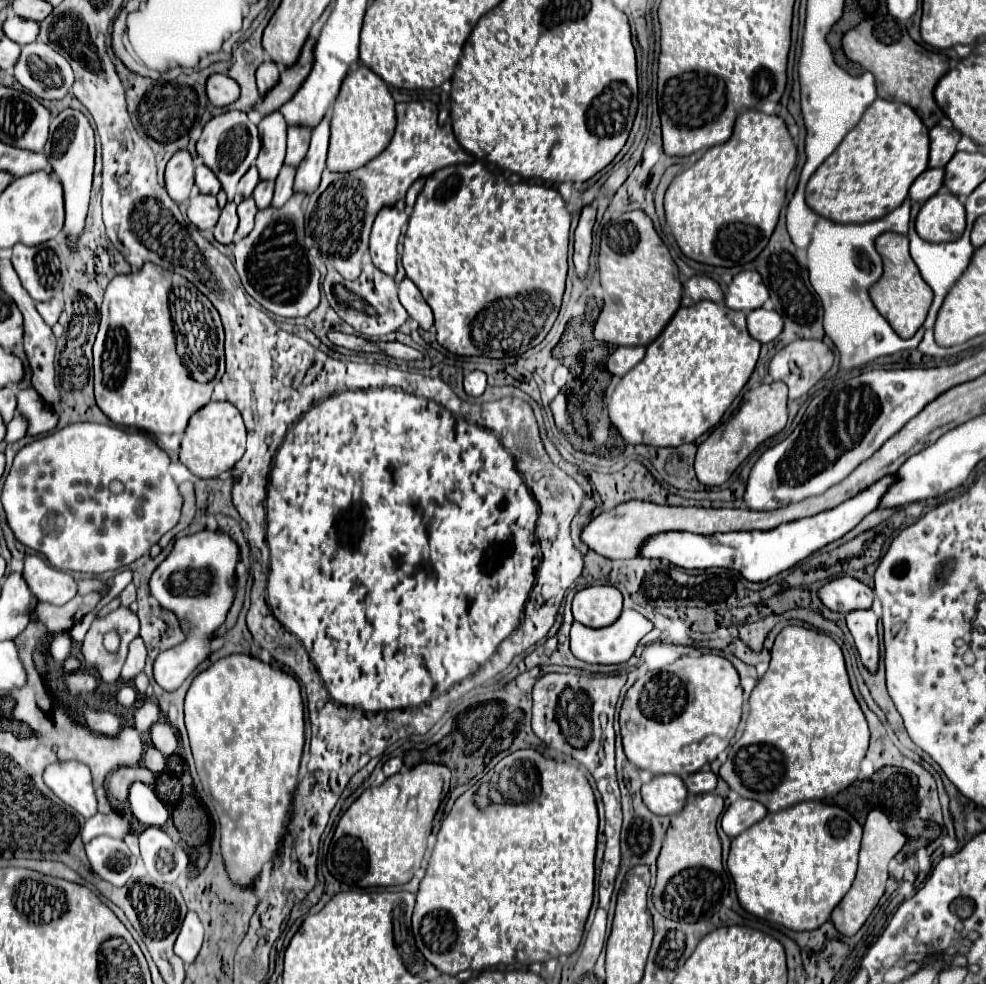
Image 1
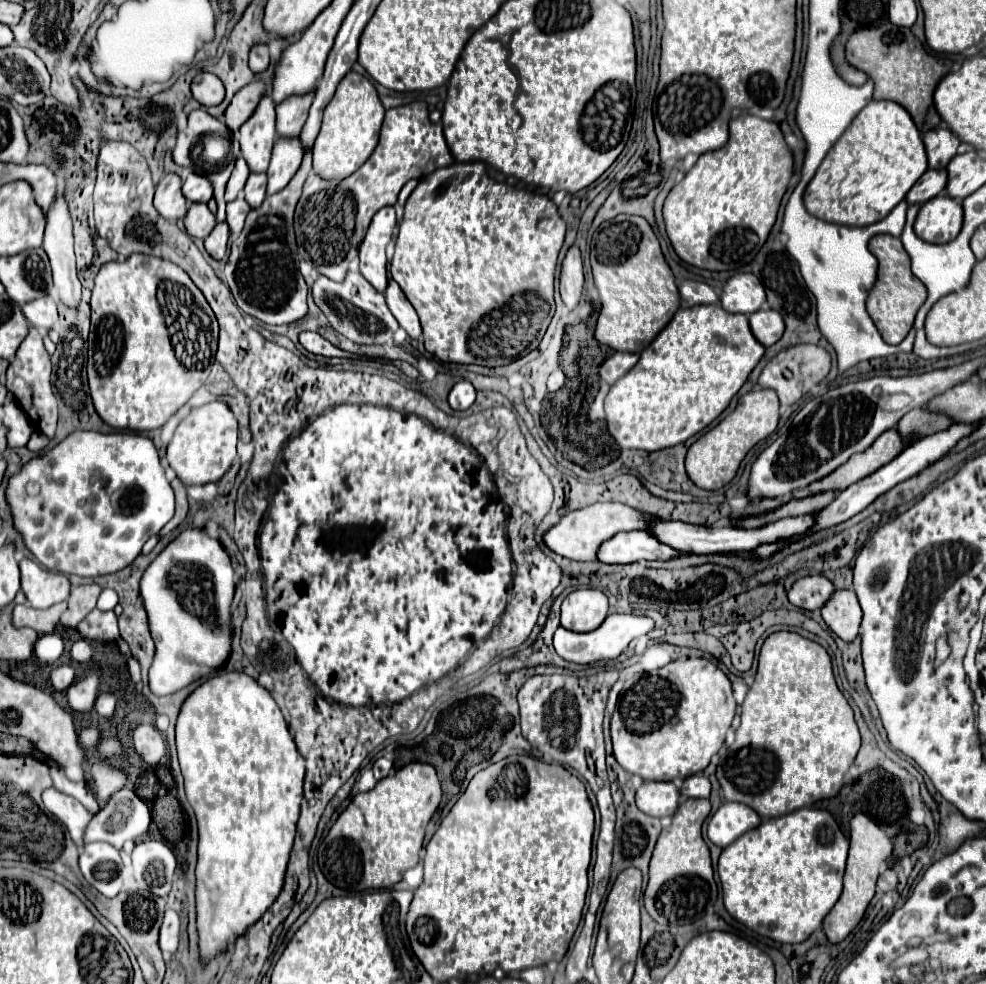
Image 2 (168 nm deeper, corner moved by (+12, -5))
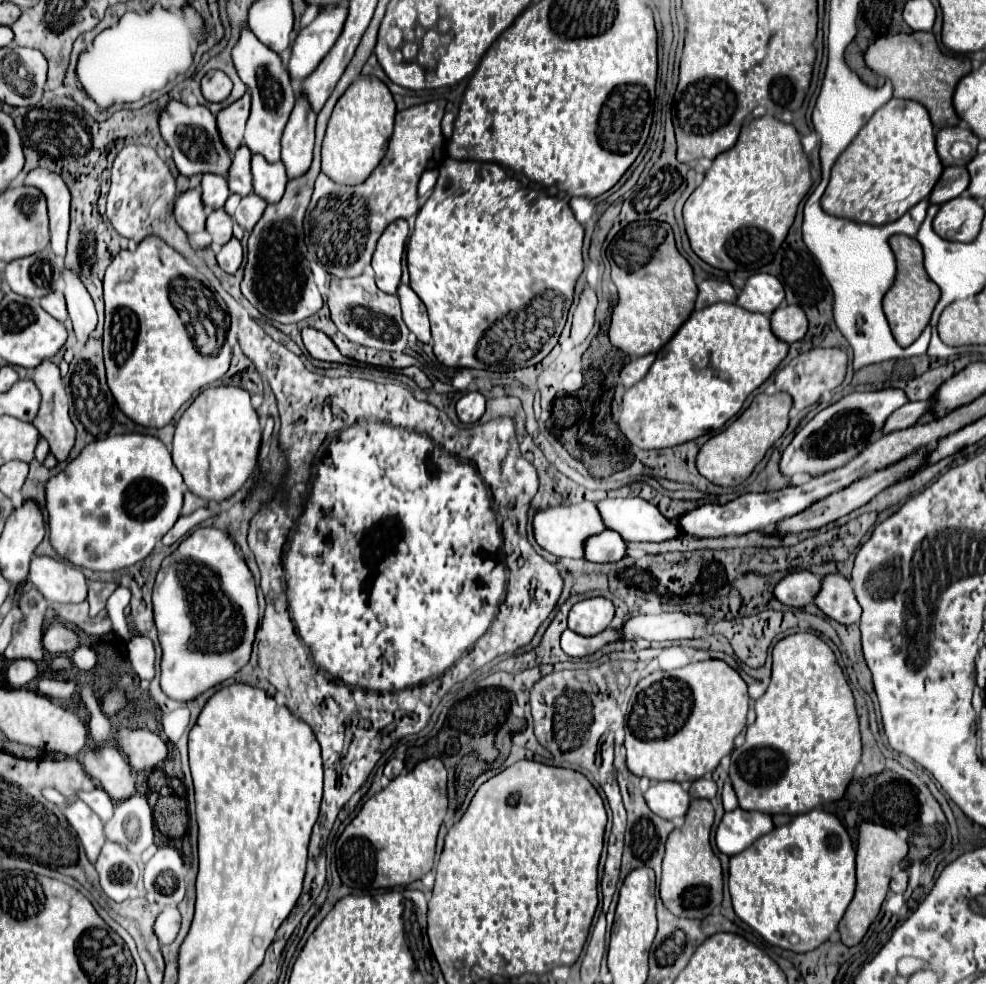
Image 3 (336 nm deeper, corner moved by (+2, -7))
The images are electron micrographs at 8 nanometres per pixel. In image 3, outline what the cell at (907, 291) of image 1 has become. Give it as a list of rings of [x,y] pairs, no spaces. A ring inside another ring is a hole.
[[[895,234],[889,240],[889,246],[897,260],[897,276],[895,276],[893,286],[887,290],[887,294],[883,298],[883,312],[887,316],[887,322],[891,326],[891,332],[893,332],[893,338],[897,340],[897,344],[911,346],[919,338],[923,328],[929,324],[931,312],[939,300],[939,286],[927,276],[927,272],[923,268],[923,250],[915,238]]]

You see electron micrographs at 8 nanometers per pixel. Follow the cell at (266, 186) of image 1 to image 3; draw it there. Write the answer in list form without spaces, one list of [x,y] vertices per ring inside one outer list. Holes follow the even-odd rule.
[[[255,154],[251,160],[251,172],[253,172],[253,192],[261,196],[267,204],[279,202],[287,184],[283,162],[269,164],[267,160],[263,160],[263,156]]]

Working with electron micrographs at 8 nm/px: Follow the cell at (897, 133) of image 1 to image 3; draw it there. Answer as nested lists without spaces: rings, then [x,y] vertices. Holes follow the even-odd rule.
[[[891,98],[861,128],[837,158],[821,208],[837,218],[865,224],[887,224],[929,196],[943,172],[935,150],[935,132],[927,110],[919,102]]]

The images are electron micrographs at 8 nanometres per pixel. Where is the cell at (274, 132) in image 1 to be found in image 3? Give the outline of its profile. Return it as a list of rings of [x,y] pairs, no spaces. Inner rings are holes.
[[[249,28],[241,32],[241,38],[235,44],[231,56],[239,78],[249,86],[253,96],[251,116],[247,120],[247,130],[245,130],[245,144],[253,154],[261,154],[267,162],[277,162],[281,150],[279,140],[289,120],[289,114],[295,106],[295,92],[291,88],[291,78],[287,76],[287,68],[283,66],[281,58],[275,52],[271,52],[265,44],[261,44]]]

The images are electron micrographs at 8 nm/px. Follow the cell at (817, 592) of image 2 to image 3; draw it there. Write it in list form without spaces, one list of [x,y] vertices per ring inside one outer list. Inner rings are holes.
[[[801,570],[781,580],[775,586],[775,596],[787,606],[805,608],[807,604],[813,604],[819,590],[821,590],[821,578],[807,570]]]

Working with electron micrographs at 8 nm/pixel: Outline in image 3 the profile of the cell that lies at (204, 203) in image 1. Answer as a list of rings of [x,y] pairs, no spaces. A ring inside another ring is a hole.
[[[223,208],[213,210],[207,216],[207,232],[213,238],[213,246],[223,246],[233,236],[231,228],[233,228],[233,222],[231,222],[231,218],[227,216],[227,212]]]

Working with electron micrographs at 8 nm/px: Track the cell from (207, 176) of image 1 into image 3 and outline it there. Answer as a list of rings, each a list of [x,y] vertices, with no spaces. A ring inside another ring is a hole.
[[[203,174],[201,198],[203,198],[203,204],[207,206],[207,210],[223,208],[227,196],[229,196],[229,186],[227,186],[227,180],[223,176]]]

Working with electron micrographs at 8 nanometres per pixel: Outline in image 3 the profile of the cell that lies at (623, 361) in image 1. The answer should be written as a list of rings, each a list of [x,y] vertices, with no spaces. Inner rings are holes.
[[[647,354],[647,356],[641,356],[641,358],[635,358],[631,360],[621,372],[619,372],[619,378],[623,382],[625,388],[631,388],[633,384],[637,384],[651,368],[651,364],[655,362],[655,354]]]

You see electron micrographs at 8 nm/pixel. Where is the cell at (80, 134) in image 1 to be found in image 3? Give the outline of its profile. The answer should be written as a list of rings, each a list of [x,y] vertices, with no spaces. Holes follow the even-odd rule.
[[[65,268],[63,280],[65,280],[65,300],[67,300],[69,318],[73,322],[77,340],[85,342],[97,324],[97,312],[95,312],[91,294],[87,292],[79,270]]]

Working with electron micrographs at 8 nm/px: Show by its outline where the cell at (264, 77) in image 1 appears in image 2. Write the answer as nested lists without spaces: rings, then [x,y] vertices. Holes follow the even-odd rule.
[[[255,44],[249,52],[249,68],[253,72],[263,72],[269,66],[269,48],[267,44]]]

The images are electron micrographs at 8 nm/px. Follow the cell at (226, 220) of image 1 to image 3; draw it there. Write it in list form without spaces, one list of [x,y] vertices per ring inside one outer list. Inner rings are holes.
[[[231,238],[231,240],[221,248],[221,252],[217,254],[217,264],[219,264],[227,274],[233,274],[233,272],[241,266],[241,258],[243,258],[241,242],[239,242],[237,238]]]

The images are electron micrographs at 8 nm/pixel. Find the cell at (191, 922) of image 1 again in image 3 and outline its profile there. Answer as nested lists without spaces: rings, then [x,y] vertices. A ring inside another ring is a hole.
[[[167,906],[159,914],[159,918],[155,922],[155,934],[157,934],[159,942],[161,944],[171,944],[177,938],[179,928],[181,928],[181,914],[179,914],[179,910],[175,906]]]

